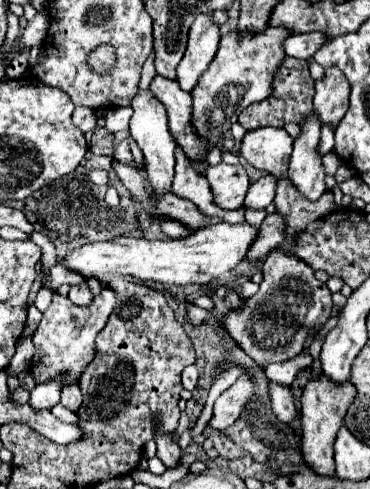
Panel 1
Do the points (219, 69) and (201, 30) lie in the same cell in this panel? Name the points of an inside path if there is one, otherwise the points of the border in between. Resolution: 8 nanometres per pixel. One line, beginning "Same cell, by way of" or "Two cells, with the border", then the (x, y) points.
Two cells, with the border (191, 93), (194, 91), (196, 84), (198, 84), (200, 76), (204, 74), (212, 63), (214, 56), (216, 56), (221, 37)

